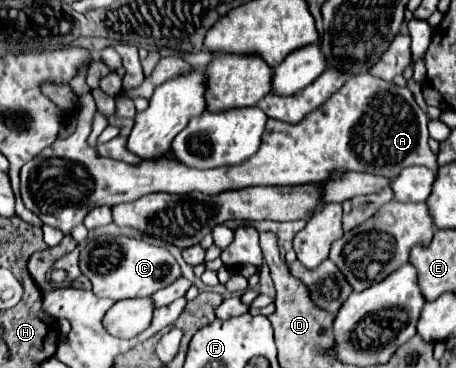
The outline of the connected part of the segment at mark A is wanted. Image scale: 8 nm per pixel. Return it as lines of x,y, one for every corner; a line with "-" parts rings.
354,75
346,81
346,85
332,95
322,107
306,115
300,123
284,123
268,119
266,131
262,137
260,151
240,165
230,167
216,167
216,169
192,169
184,163
174,159
160,159
160,161
142,161
140,165
126,165
122,161
114,161
108,157
100,157
94,147
88,147
86,139
92,129
92,117
96,111
92,93
84,93
78,99
80,109
76,111
76,131
66,139
56,139
50,147
46,147
40,155
28,161
20,171
20,195
24,205
42,219
42,223
62,229
66,235
70,229
84,221
88,211
96,205
118,205
128,203
132,199
140,199
148,193
166,191
172,195
184,195
190,191
200,191
206,195
214,195
226,189
242,189
252,185
306,185
306,183
322,183
334,171
360,171
382,175
388,179
396,179
402,167
410,165
426,165
428,169
438,169
436,155
428,149
428,117
420,107
414,107
414,97
410,91
388,91
392,83
382,81
372,75

